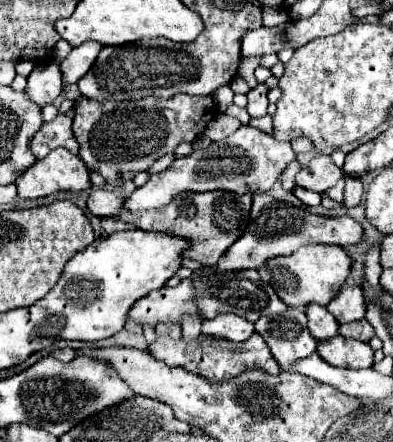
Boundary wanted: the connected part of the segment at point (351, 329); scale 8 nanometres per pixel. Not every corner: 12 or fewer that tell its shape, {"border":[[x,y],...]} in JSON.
{"border":[[367,319],[341,325],[339,335],[369,341],[375,335]]}

